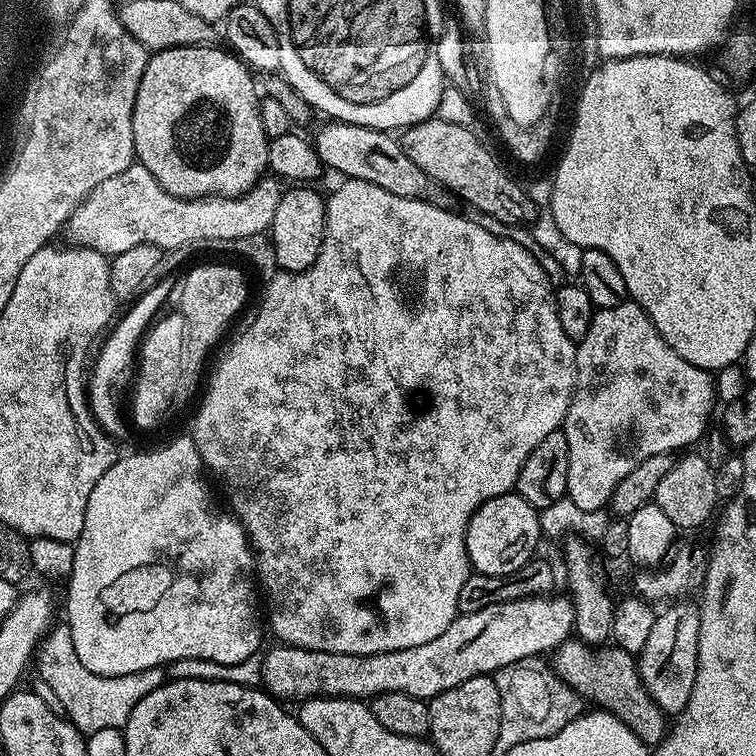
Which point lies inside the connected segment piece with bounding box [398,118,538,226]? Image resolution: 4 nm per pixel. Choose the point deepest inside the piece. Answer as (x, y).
(455, 159)

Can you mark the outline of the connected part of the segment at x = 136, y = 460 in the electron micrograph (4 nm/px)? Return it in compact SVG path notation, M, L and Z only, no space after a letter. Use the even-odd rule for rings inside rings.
M184 434L177 440L169 442L165 448L156 448L153 452L136 452L133 456L121 455L116 463L98 478L98 486L90 494L90 502L86 506L86 522L82 526L82 534L75 541L74 570L66 581L68 587L68 617L66 623L72 630L74 650L78 654L78 662L86 666L96 676L121 676L134 674L138 670L169 666L178 659L209 659L210 662L224 664L246 663L253 659L260 648L260 620L262 624L262 608L256 605L256 588L258 592L258 573L256 558L248 535L239 520L231 511L219 508L212 501L212 492L204 481L206 469L196 449L191 435Z

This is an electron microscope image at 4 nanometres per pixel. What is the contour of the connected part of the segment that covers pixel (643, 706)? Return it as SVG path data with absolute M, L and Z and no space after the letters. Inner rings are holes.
M569 638L551 653L552 669L570 685L574 691L583 696L585 701L592 700L599 709L608 711L626 726L643 742L655 746L664 741L670 727L664 711L650 698L650 690L640 677L640 666L637 657L631 652L615 646L593 647L579 638Z

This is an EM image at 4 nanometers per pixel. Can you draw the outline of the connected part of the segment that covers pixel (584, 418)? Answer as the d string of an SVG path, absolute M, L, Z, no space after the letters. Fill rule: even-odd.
M635 302L601 308L590 322L590 330L576 344L576 391L564 419L566 446L570 446L570 466L566 473L566 496L581 510L609 507L614 486L634 470L634 466L654 458L654 454L676 454L700 435L707 433L712 407L717 407L713 373L682 359L658 334L654 322Z

